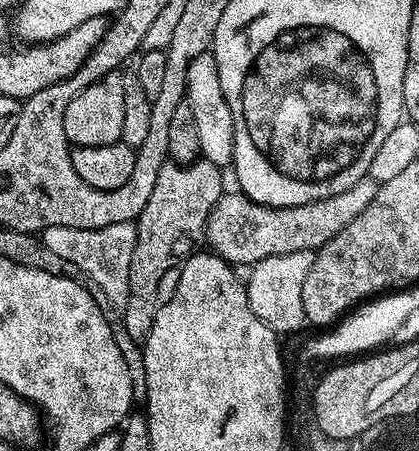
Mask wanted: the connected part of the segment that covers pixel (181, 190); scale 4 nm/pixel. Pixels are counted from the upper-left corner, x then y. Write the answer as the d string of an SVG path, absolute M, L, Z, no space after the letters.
M206 159L196 160L193 164L177 164L169 162L158 170L158 179L154 182L154 190L150 193L150 199L142 210L142 214L135 220L137 230L137 242L134 245L134 254L130 261L130 286L129 300L122 309L126 330L130 333L130 338L134 342L143 345L144 339L150 334L154 326L156 310L161 303L160 283L164 280L164 275L168 271L179 269L180 265L197 251L196 243L205 239L204 228L208 225L208 215L210 210L218 202L218 198L224 195L226 185L224 185L225 173L214 162Z

